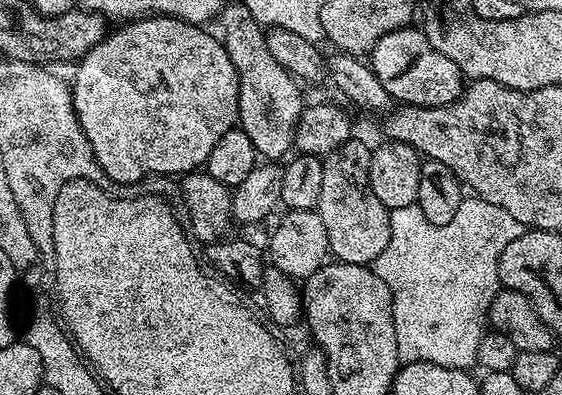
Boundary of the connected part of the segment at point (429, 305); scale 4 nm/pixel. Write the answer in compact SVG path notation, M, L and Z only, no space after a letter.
M477 198L463 199L460 210L456 210L456 218L444 226L430 224L428 218L424 218L422 211L418 209L417 203L399 208L390 209L390 237L388 246L384 246L384 254L380 254L374 259L372 265L374 273L380 278L384 278L384 286L392 294L392 310L394 311L394 321L396 322L396 346L398 347L398 358L402 364L411 364L412 362L432 362L436 366L448 366L449 368L473 369L478 364L478 351L474 346L480 346L476 340L456 340L450 334L450 328L446 330L446 322L442 320L444 316L444 292L442 292L442 280L440 274L450 274L452 264L428 264L426 266L426 240L432 240L436 236L442 236L446 232L454 232L454 254L480 254L482 260L488 262L488 276L492 280L499 280L500 274L500 254L504 254L504 246L508 242L516 242L523 234L524 226L508 214L500 206L492 206L492 202L480 200Z

